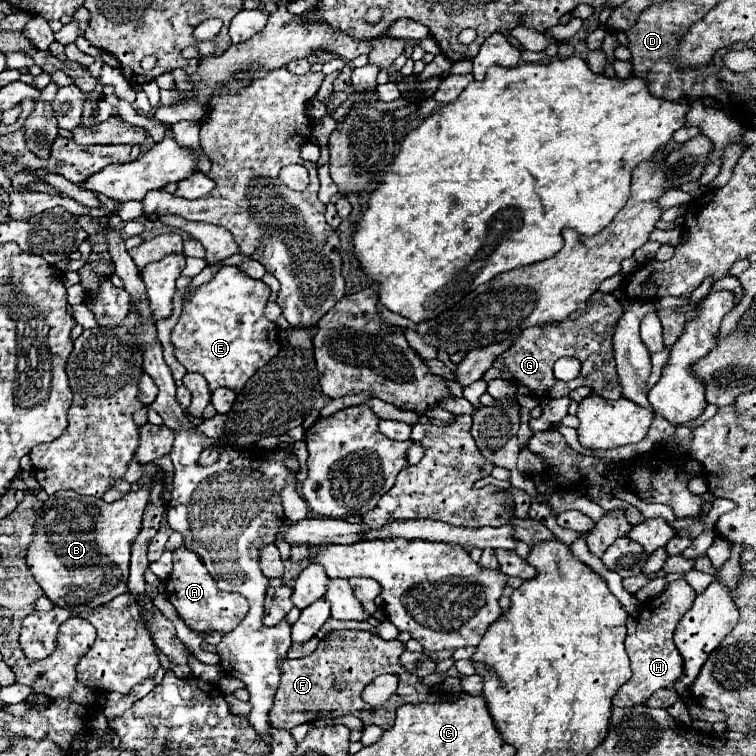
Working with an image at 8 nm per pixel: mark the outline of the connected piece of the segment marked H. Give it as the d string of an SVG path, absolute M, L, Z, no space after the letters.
M676 580L670 582L660 596L650 598L642 604L642 612L638 616L638 628L634 634L626 636L626 652L632 662L632 678L624 682L616 692L612 700L614 706L644 704L650 698L650 694L654 694L660 688L670 688L682 676L684 660L678 648L674 646L672 634L680 618L690 610L694 598L696 598L694 588L686 580Z

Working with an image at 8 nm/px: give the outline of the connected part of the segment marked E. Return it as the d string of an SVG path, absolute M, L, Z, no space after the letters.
M224 266L212 282L200 286L184 300L178 324L172 330L176 360L188 370L202 374L216 390L226 386L240 392L248 378L280 350L278 328L264 316L270 288L236 266Z

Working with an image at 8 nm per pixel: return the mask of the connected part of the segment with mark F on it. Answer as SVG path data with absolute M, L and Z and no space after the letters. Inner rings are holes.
M332 630L320 640L318 648L310 656L304 656L298 660L290 660L290 658L282 660L282 664L280 664L282 680L280 680L280 686L274 696L274 706L270 710L270 724L276 728L288 730L306 720L304 718L306 714L302 714L302 712L320 712L320 714L340 712L340 714L358 716L364 722L364 726L378 724L386 730L394 724L396 708L402 706L402 702L418 704L418 702L446 700L446 698L436 696L434 690L424 686L418 676L410 674L408 670L404 670L400 666L398 658L406 650L402 642L384 642L382 638L376 642L374 638L376 638L376 634L362 632L362 630ZM386 672L400 676L398 690L396 690L396 694L392 694L392 698L384 706L372 708L360 700L360 692L364 690L364 686L368 682L372 682L376 676L386 674ZM336 680L344 680L346 688L336 690L334 688Z

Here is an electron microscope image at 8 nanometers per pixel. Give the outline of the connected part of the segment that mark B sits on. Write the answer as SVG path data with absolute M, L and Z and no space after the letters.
M150 484L140 486L138 490L130 490L112 504L76 492L56 492L50 496L48 502L44 502L44 508L36 516L34 540L26 548L26 564L36 582L42 586L44 594L56 606L80 614L80 612L90 612L92 608L106 604L112 598L126 592L130 546L142 528L142 514L144 508L148 506L148 496L150 496Z

